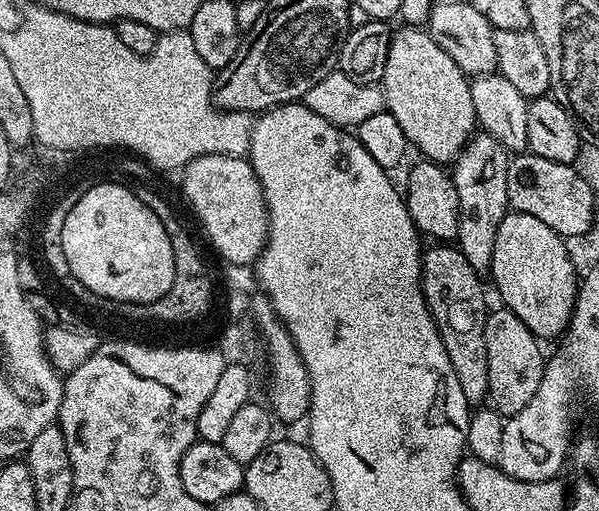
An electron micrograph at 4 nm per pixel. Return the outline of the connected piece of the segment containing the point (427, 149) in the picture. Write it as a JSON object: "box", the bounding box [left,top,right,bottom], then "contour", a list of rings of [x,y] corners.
{"box":[382,26,477,165],"contour":[[[404,26],[392,37],[382,91],[386,110],[398,118],[409,145],[434,164],[451,165],[477,131],[469,77],[420,26]]]}

